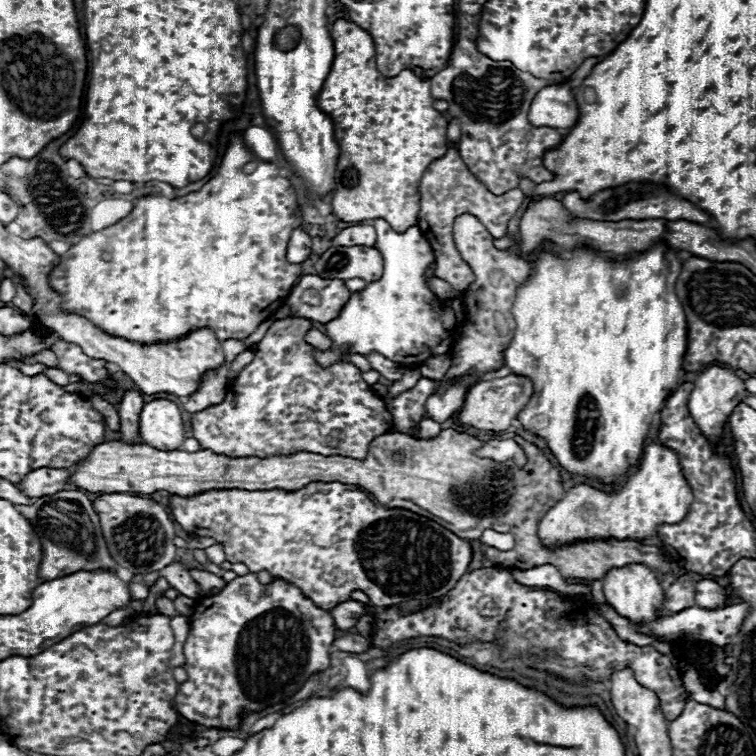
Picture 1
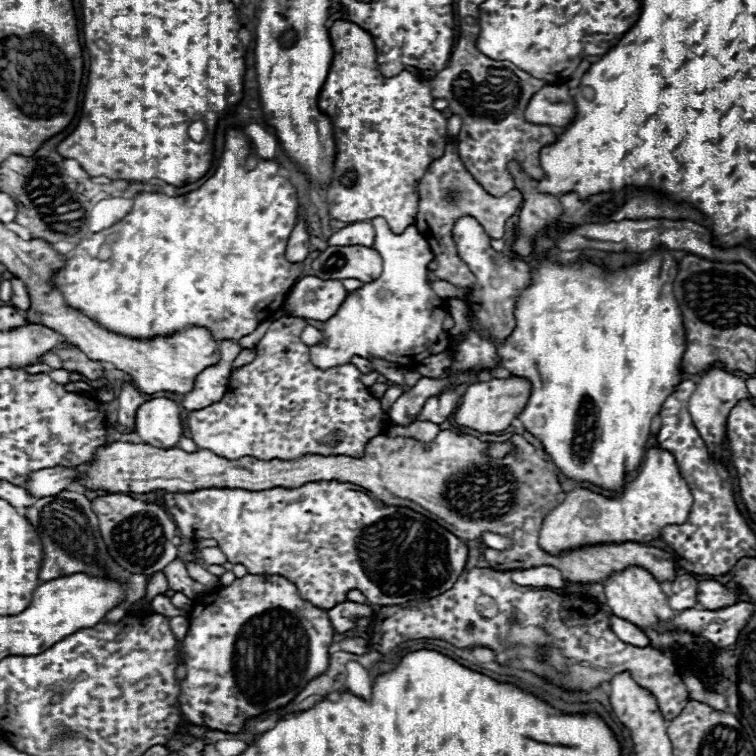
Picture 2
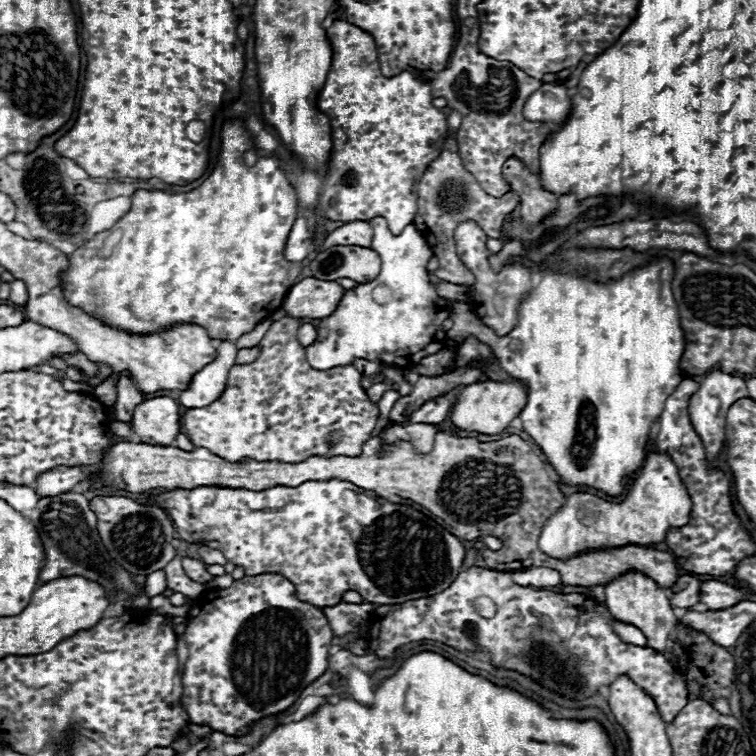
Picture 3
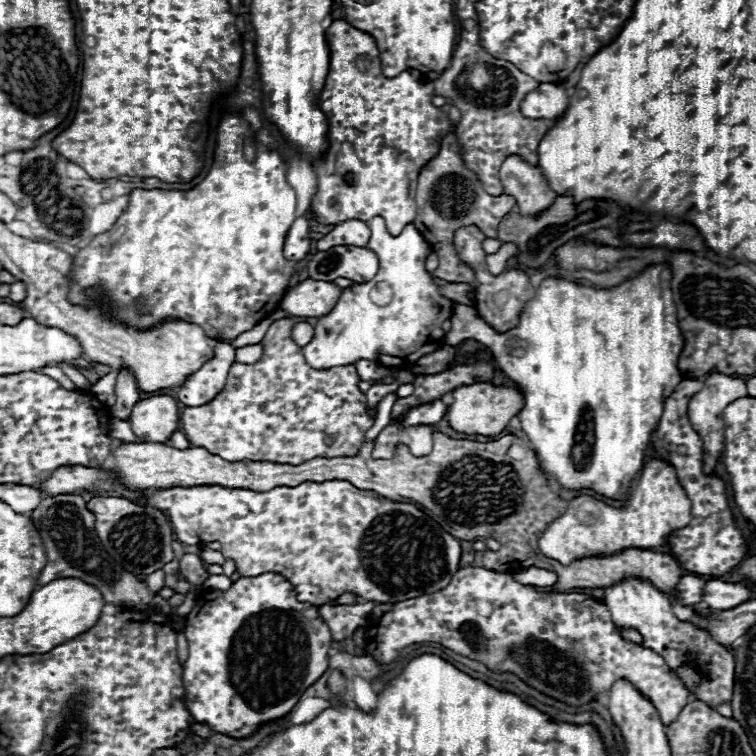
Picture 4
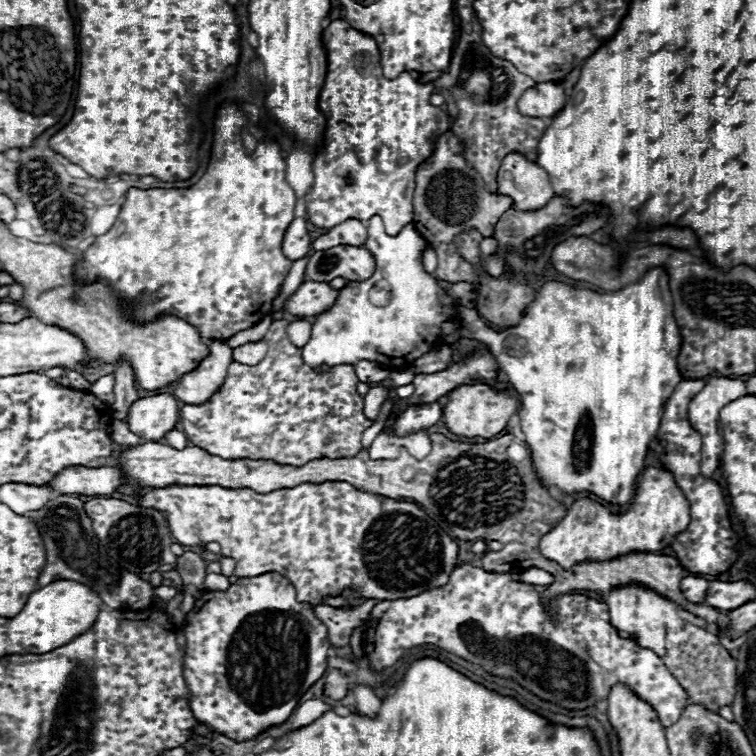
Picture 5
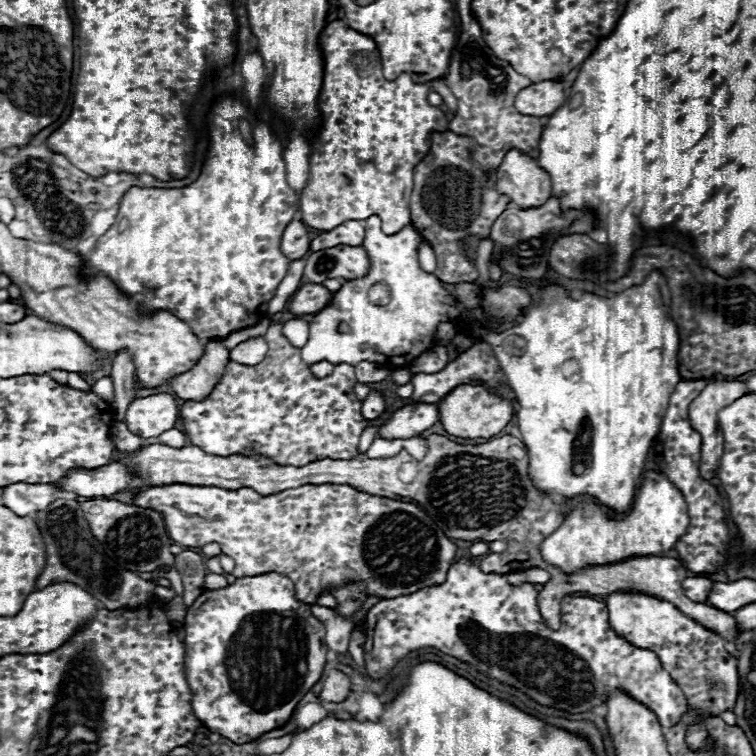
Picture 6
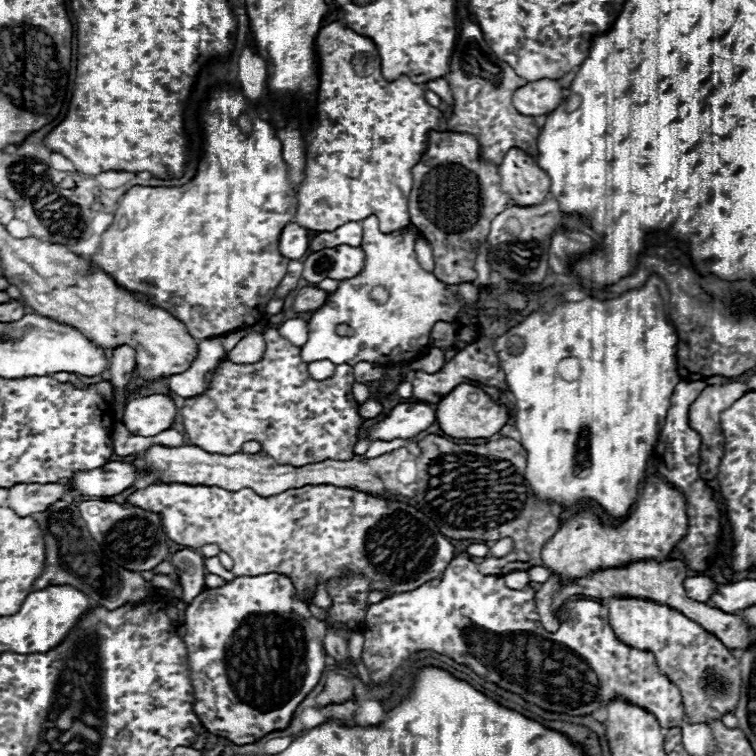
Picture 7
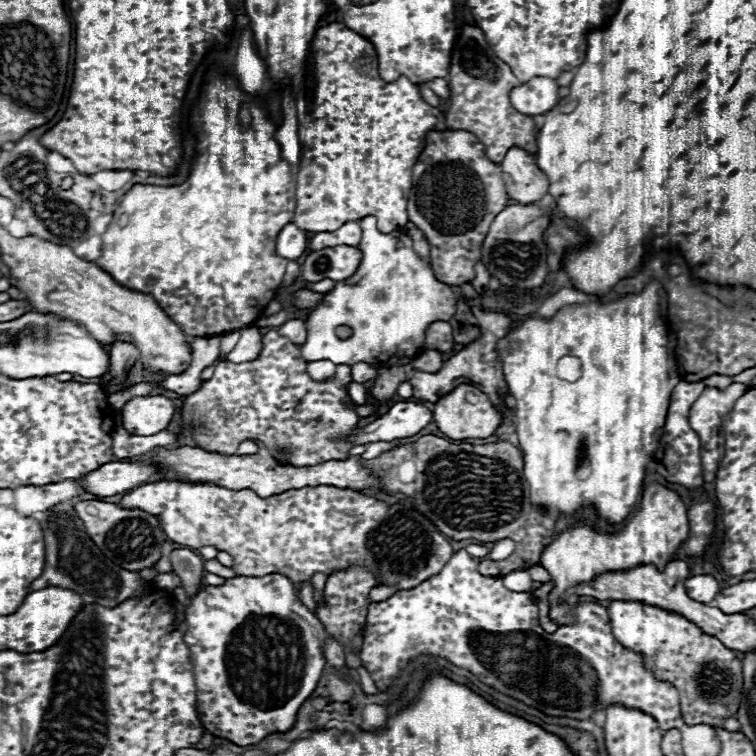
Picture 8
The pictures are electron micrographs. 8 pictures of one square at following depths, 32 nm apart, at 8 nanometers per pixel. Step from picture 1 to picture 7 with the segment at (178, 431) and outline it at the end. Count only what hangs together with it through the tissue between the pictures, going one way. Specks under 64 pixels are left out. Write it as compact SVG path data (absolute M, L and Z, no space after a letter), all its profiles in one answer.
M138 396L124 408L124 426L136 436L156 436L174 422L176 406L170 396Z

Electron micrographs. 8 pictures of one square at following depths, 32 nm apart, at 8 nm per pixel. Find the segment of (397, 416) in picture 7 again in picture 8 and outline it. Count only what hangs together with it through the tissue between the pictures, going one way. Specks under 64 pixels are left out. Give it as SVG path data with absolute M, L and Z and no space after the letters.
M398 402L386 414L376 418L364 428L358 428L346 440L352 446L370 444L370 442L392 442L396 438L408 438L418 434L422 428L432 422L432 410L416 402Z

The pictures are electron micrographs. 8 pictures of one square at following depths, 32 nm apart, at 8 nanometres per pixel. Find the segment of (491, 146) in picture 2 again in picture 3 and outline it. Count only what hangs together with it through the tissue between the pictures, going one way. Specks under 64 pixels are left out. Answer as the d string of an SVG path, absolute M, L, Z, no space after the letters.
M460 24L460 36L462 40L458 40L448 68L432 80L432 96L446 98L448 106L462 114L456 140L464 166L490 196L504 196L508 184L502 178L502 164L510 156L520 158L532 170L540 170L538 150L548 138L552 124L526 120L522 116L522 106L526 98L542 86L542 82L516 68L512 62L494 60L480 52L478 24Z

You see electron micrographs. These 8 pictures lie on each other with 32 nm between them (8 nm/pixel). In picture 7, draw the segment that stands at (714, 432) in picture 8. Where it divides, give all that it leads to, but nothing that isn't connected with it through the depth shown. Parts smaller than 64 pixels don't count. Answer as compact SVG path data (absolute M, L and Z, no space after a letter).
M730 382L726 386L706 386L704 392L690 406L690 426L702 438L702 448L700 448L702 464L700 464L700 472L702 472L702 478L706 482L710 482L710 480L716 478L720 460L724 456L724 434L722 434L722 428L720 428L720 412L724 412L726 408L730 408L746 392L748 392L748 386L744 382Z

